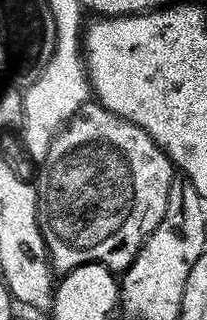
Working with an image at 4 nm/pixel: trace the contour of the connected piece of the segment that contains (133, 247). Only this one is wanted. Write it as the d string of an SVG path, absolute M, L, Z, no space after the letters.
M89 100L85 102L82 108L78 108L74 117L54 136L43 162L39 163L38 170L40 170L40 175L34 178L36 215L38 216L38 224L42 228L44 243L48 249L48 258L52 261L53 271L56 272L67 272L91 262L102 264L113 272L127 270L138 256L138 252L144 241L150 236L150 232L154 232L154 228L158 228L162 216L166 216L166 200L170 200L170 184L174 177L172 161L168 159L166 152L145 130L138 128L138 124L110 112L95 100Z

